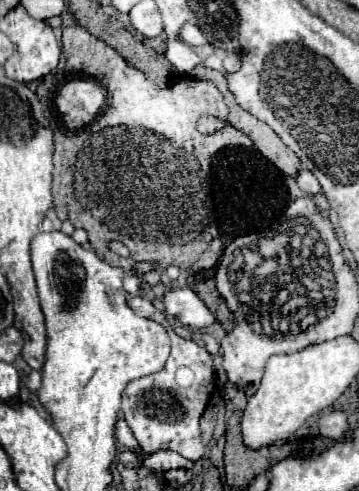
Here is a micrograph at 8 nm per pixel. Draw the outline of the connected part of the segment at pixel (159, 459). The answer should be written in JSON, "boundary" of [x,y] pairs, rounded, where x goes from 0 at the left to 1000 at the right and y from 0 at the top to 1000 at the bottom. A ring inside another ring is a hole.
{"boundary":[[[446,916],[435,925],[418,925],[401,933],[407,949],[435,957],[435,961],[457,961],[457,957],[474,957],[474,953],[540,953],[546,941],[535,937],[518,937],[507,933],[496,921],[479,921],[479,916]]]}

